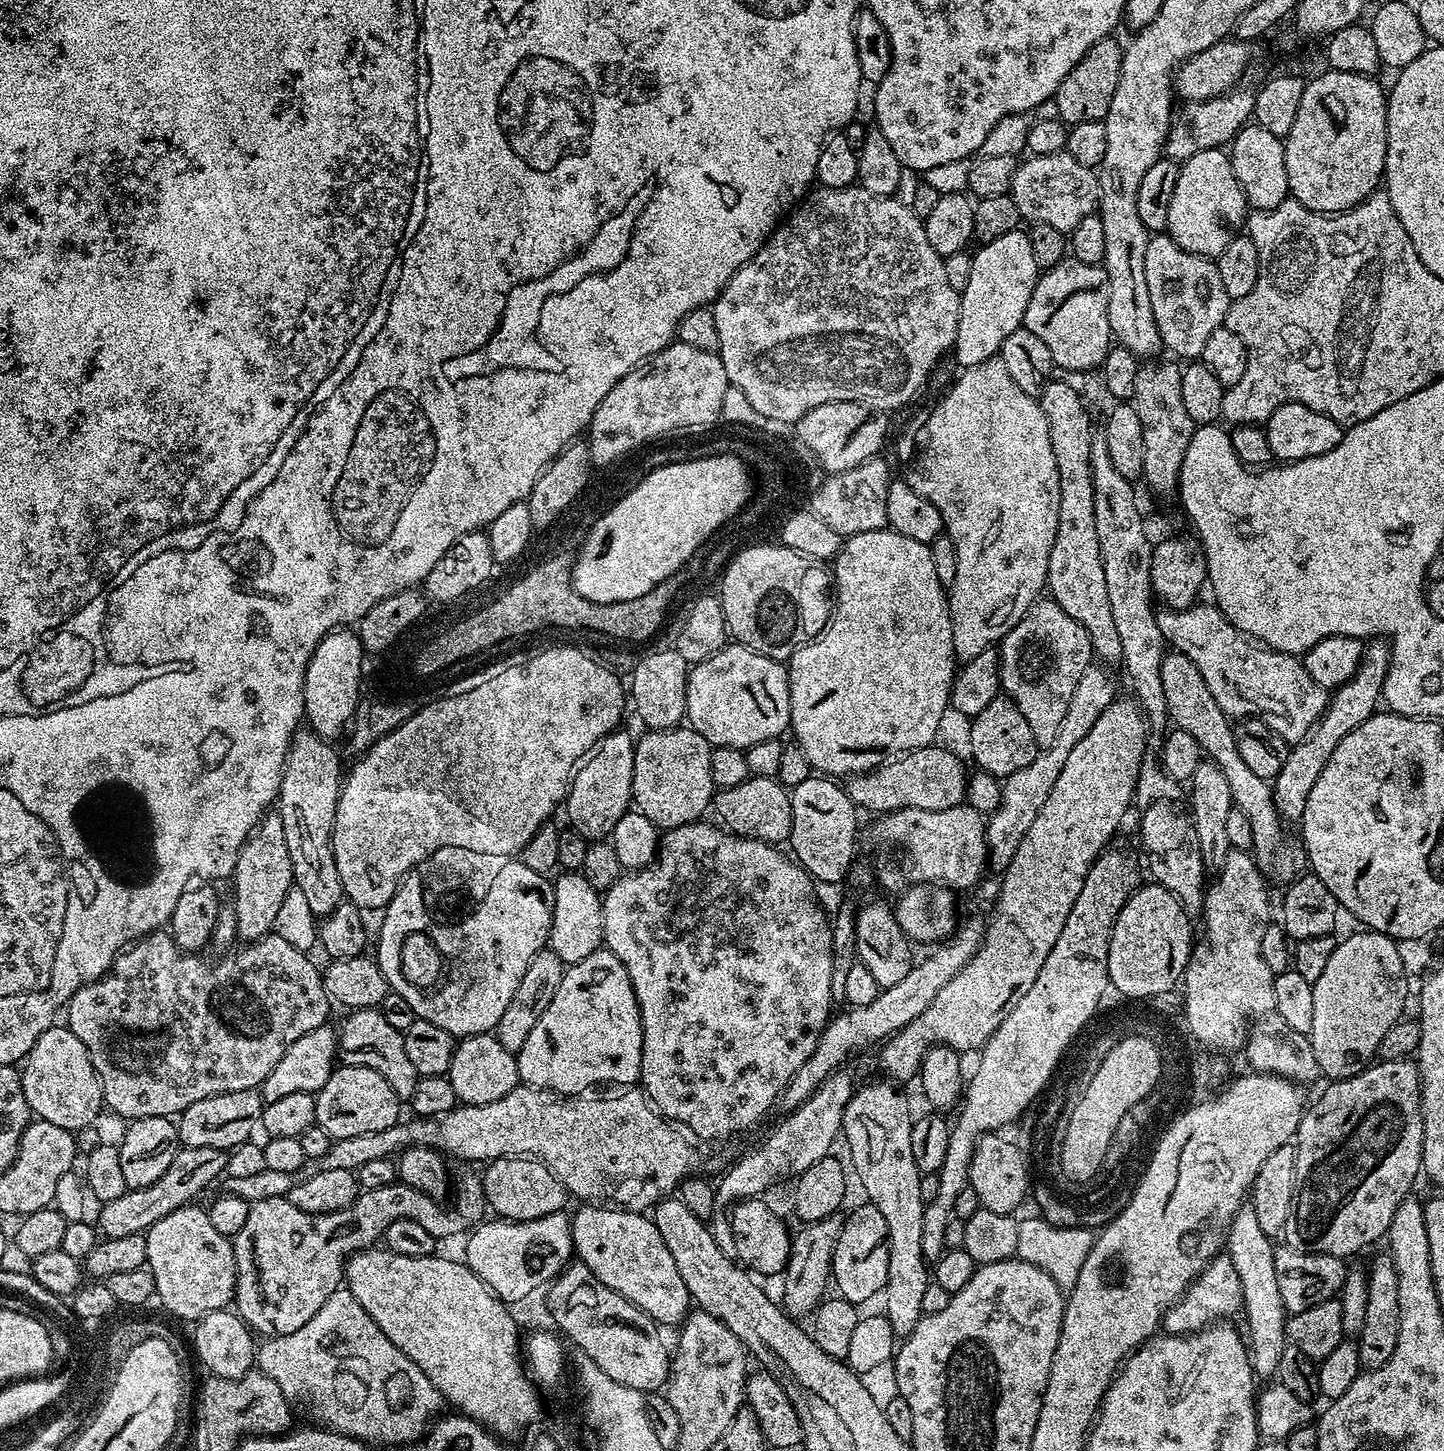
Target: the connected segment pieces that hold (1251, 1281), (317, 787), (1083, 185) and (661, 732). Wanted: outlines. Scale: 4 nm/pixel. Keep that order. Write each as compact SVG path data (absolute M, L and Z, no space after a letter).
M1251 1203L1241 1204L1228 1228L1226 1254L1230 1262L1234 1262L1234 1270L1238 1272L1238 1278L1242 1282L1242 1317L1244 1316L1244 1324L1248 1327L1248 1357L1253 1373L1260 1378L1277 1375L1282 1352L1288 1340L1290 1313L1284 1308L1282 1294L1278 1291L1278 1274L1274 1274L1275 1253L1273 1237L1267 1236L1262 1226L1258 1226L1258 1214L1254 1214Z
M311 730L293 735L280 779L275 811L282 818L282 834L286 834L286 850L290 850L290 866L294 887L302 890L313 916L329 916L338 905L345 903L344 887L338 878L332 849L332 823L340 797L342 768L340 756L325 737Z
M1067 150L1045 156L1029 155L1027 159L1017 163L1010 193L1025 221L1049 224L1070 234L1078 222L1082 222L1082 218L1097 211L1100 203L1100 177L1093 169L1078 166Z
M690 726L679 728L657 728L643 733L641 740L635 741L634 750L634 782L632 783L632 804L635 811L640 812L657 829L667 830L683 824L694 824L701 819L704 811L714 804L714 778L710 778L710 754L713 745L708 743L702 734L698 734Z

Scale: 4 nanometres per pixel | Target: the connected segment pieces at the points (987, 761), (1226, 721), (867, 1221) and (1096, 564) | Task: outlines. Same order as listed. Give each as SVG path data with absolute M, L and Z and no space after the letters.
M996 696L994 702L982 710L982 714L971 717L970 724L972 729L968 732L968 744L972 747L975 767L979 771L997 778L1007 778L1034 762L1038 751L1034 730L1030 730L1030 722L1022 718L1022 710L1018 710L1016 703L1007 696Z
M1172 650L1165 655L1162 662L1162 690L1166 690L1169 721L1175 727L1186 730L1186 734L1191 734L1197 740L1201 753L1212 759L1220 767L1222 774L1226 774L1233 805L1242 810L1246 818L1250 818L1250 826L1254 829L1254 842L1250 851L1255 856L1258 870L1265 880L1273 885L1287 886L1305 875L1308 855L1304 853L1303 843L1295 835L1288 836L1287 830L1284 829L1286 821L1276 808L1272 784L1258 778L1258 774L1252 773L1246 762L1242 762L1242 757L1238 755L1233 721L1224 713L1222 706L1214 702L1214 694L1210 694L1198 666L1194 666L1194 662L1190 662L1186 654Z
M861 1202L852 1213L844 1216L844 1225L838 1234L832 1259L832 1280L837 1288L839 1299L848 1300L854 1305L864 1306L867 1300L881 1295L886 1286L886 1274L890 1266L888 1249L888 1227L886 1218L878 1206Z
M1048 381L1038 397L1042 406L1042 414L1046 414L1046 422L1050 426L1050 446L1054 446L1054 462L1058 462L1058 530L1054 538L1054 546L1050 550L1050 566L1048 567L1047 591L1051 599L1056 601L1074 622L1078 622L1090 634L1093 653L1104 660L1119 661L1122 657L1122 638L1118 638L1118 629L1114 626L1114 613L1110 611L1110 597L1106 594L1106 570L1102 570L1102 554L1098 546L1098 530L1094 530L1094 482L1090 470L1090 446L1094 429L1092 416L1084 405L1085 397L1073 387L1065 383Z

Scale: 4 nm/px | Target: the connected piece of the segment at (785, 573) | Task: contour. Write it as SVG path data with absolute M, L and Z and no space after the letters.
M779 542L773 544L752 544L749 548L744 548L732 561L728 564L728 569L724 572L724 577L720 580L720 589L718 595L720 597L720 605L724 611L724 617L728 623L728 631L739 643L745 644L750 650L754 650L758 654L768 656L771 660L787 661L788 657L792 656L804 644L809 644L811 640L815 640L825 628L828 627L828 618L832 615L834 607L834 596L830 589L833 587L834 580L821 561L810 558L806 554L798 554L798 550L790 550L785 548Z

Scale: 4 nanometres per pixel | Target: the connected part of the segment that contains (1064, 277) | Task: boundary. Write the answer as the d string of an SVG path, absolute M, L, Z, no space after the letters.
M1065 258L1058 266L1041 271L1034 286L1034 294L1026 306L1023 327L1028 328L1050 350L1050 358L1058 367L1091 373L1104 363L1106 354L1114 346L1108 317L1108 275L1098 264Z

